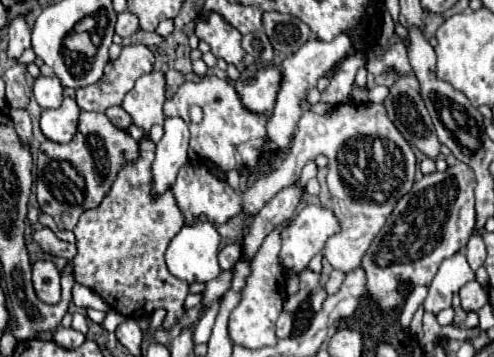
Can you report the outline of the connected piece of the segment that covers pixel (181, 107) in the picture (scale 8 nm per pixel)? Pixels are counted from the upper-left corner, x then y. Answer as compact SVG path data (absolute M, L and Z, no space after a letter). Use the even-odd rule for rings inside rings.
M205 75L197 83L183 83L173 99L165 101L165 115L177 115L183 117L191 131L191 143L189 143L189 157L201 157L211 163L215 163L221 171L239 169L241 165L253 167L259 157L259 145L265 141L265 123L267 115L253 115L251 111L245 111L241 107L241 101L237 99L237 93L233 91L233 85L229 81L223 81L215 75ZM199 105L203 109L203 121L193 123L189 119L189 107Z

